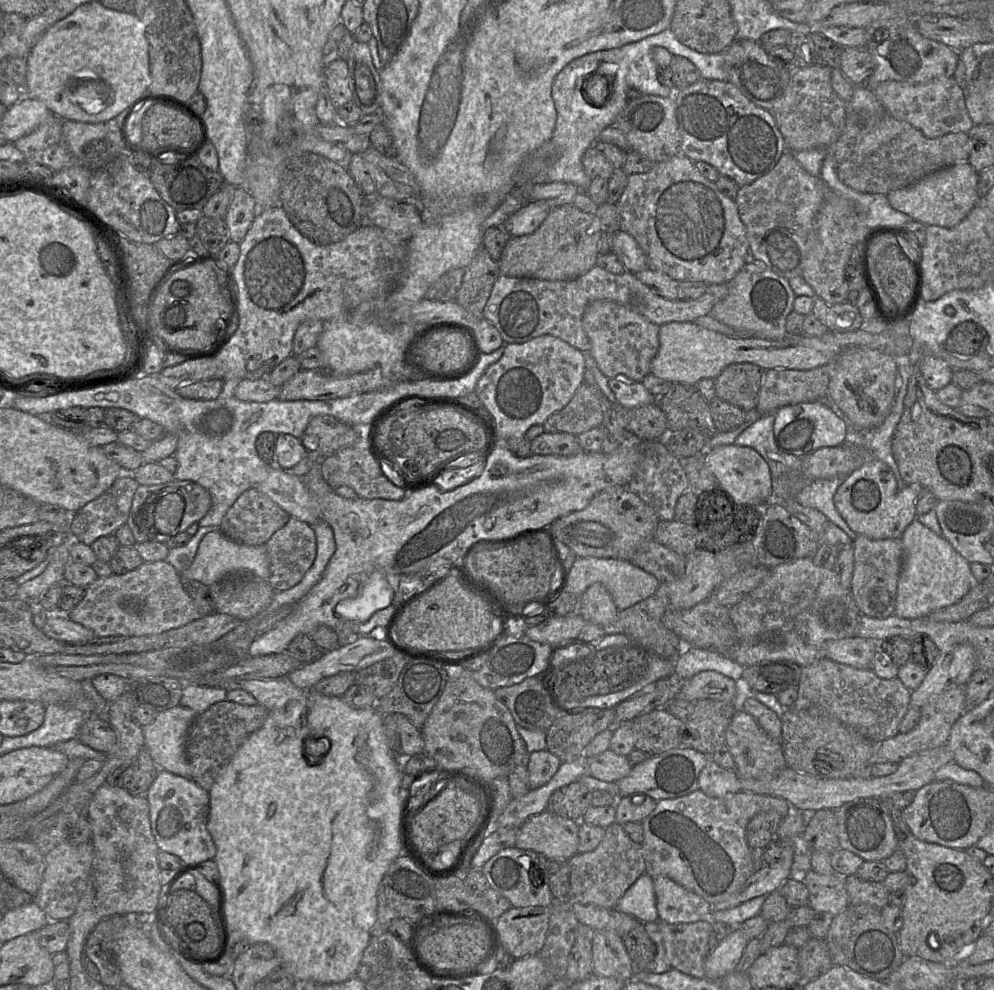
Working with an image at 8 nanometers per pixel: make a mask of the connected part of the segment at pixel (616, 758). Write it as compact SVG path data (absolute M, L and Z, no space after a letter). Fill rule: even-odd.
M611 749L587 759L590 775L606 782L617 783L632 770L628 757L617 754Z

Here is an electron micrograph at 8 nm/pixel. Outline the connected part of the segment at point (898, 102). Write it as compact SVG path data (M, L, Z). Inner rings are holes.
M944 77L924 84L885 81L873 90L886 112L898 120L908 122L928 138L948 133L969 133L974 126L966 108L962 86L953 77Z

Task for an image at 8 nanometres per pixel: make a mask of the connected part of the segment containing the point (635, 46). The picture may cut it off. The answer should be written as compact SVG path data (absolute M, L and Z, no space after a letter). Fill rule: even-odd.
M669 29L620 48L589 53L573 60L559 72L552 86L552 99L557 111L552 141L559 147L560 158L544 176L545 183L572 183L587 192L592 178L584 170L583 156L598 141L602 130L614 125L628 103L629 93L633 91L642 95L674 96L674 90L658 80L658 66L652 57L652 50L657 46L667 49L673 56L691 61L698 68L701 79L728 81L723 52L697 52L683 45ZM595 86L606 88L602 104L592 102L591 91Z

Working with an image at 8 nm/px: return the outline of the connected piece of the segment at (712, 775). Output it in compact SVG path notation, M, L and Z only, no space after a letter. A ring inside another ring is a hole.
M708 760L699 775L699 790L710 797L724 797L741 792L741 783L736 770L728 770Z

